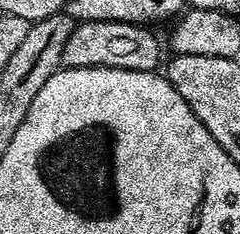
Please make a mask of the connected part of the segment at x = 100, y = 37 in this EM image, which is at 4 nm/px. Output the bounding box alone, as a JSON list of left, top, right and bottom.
[62,21,163,73]

